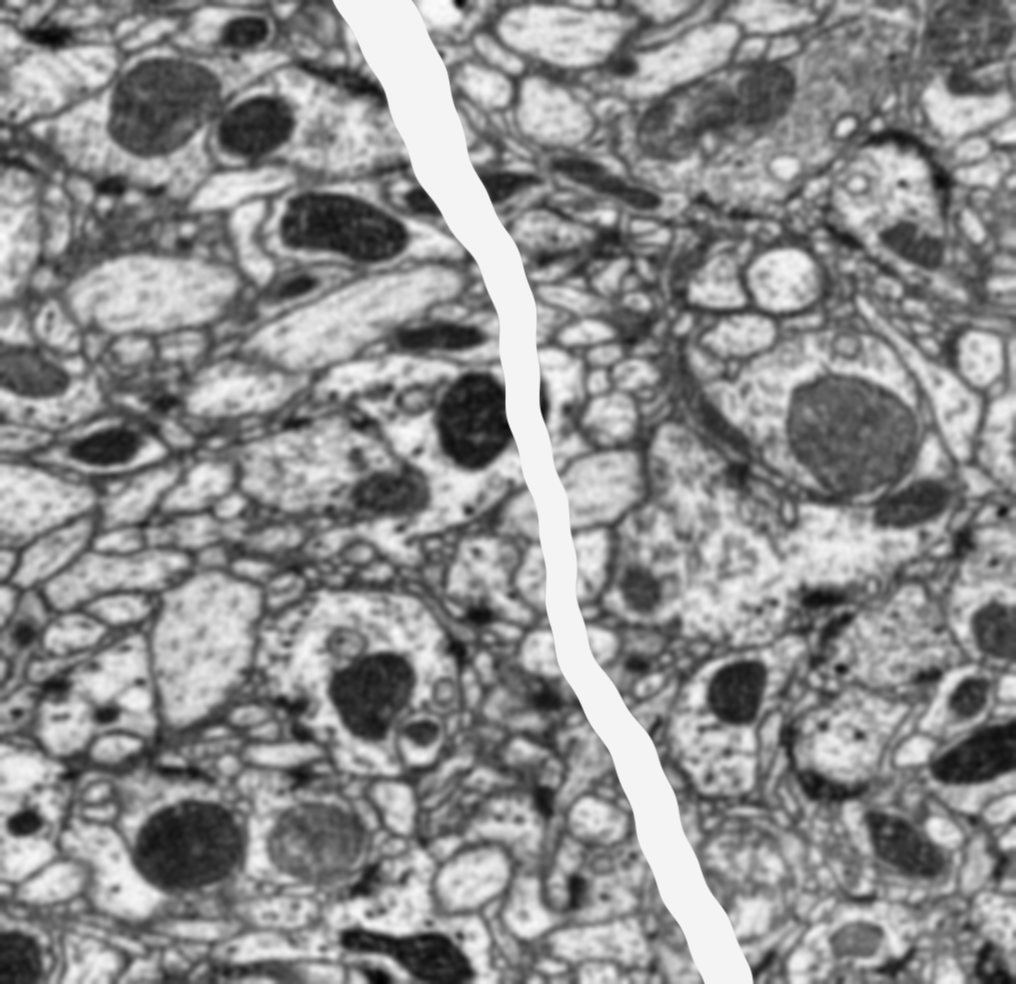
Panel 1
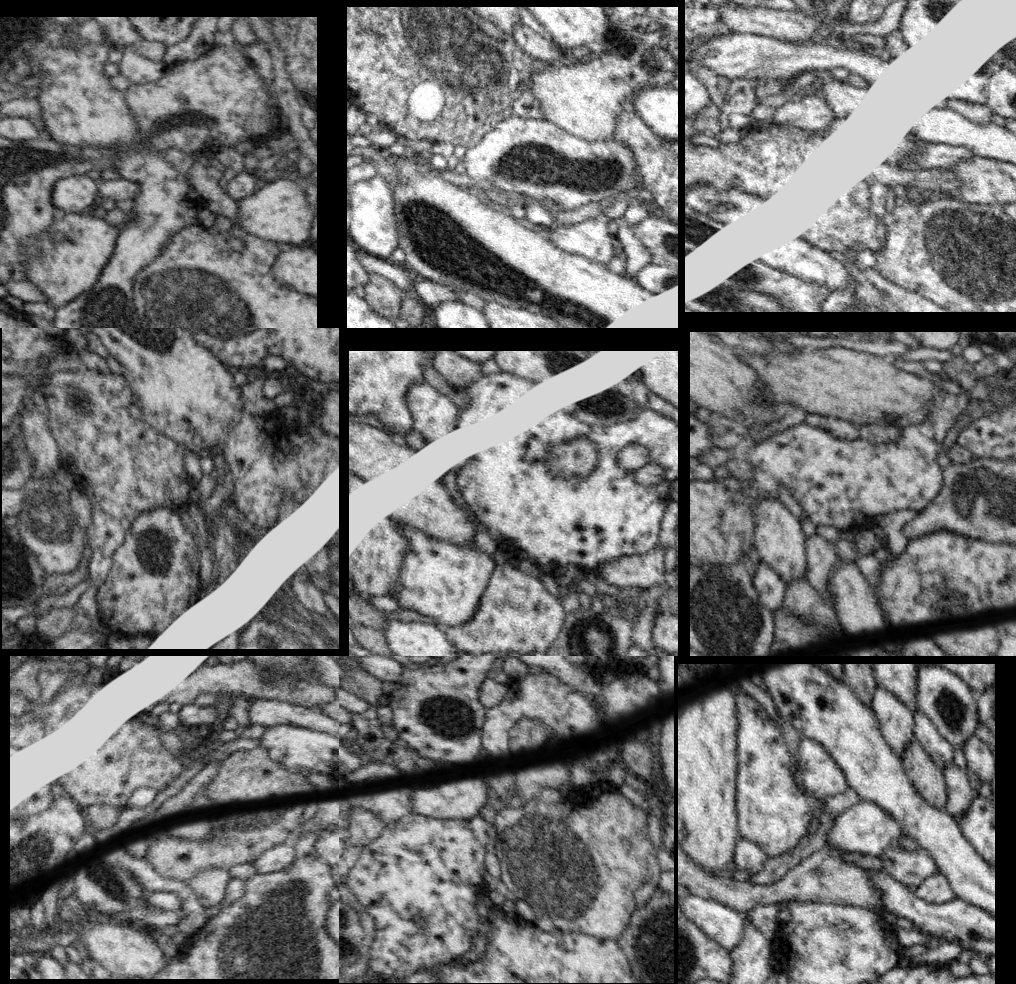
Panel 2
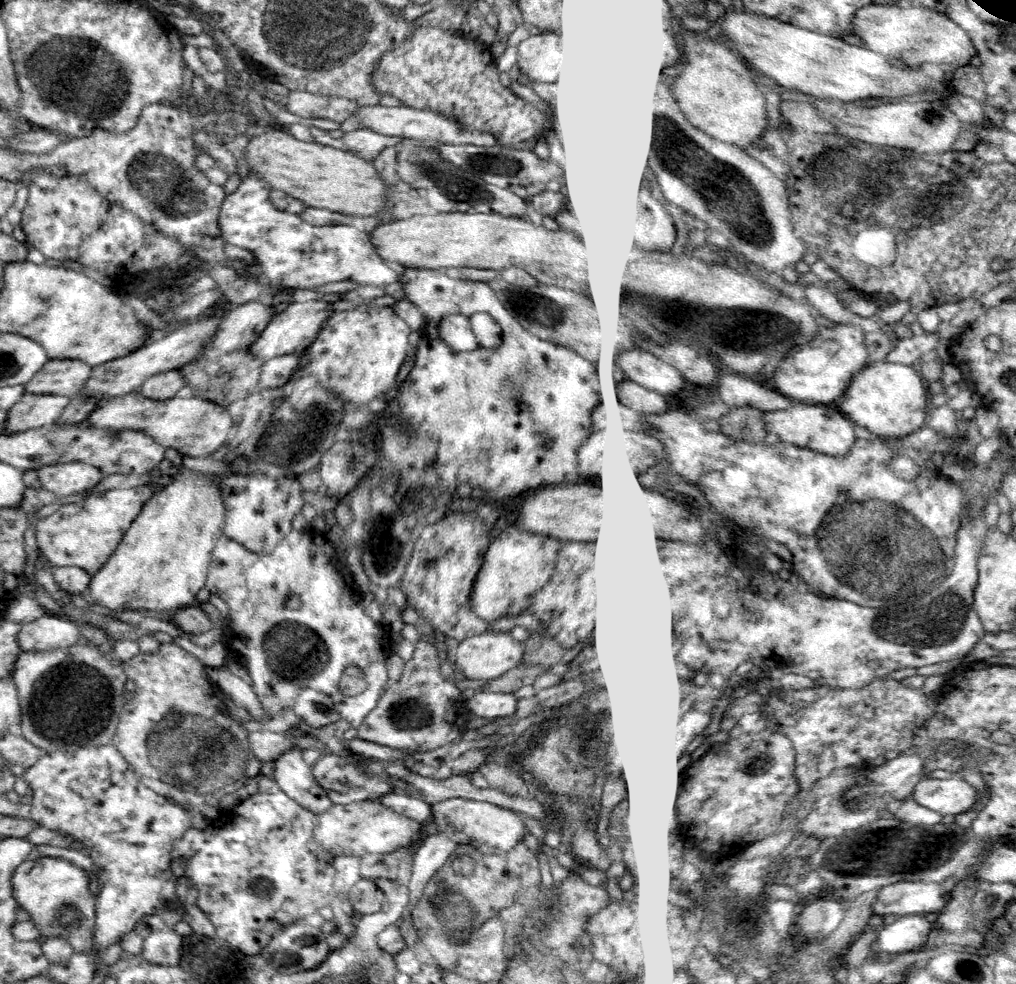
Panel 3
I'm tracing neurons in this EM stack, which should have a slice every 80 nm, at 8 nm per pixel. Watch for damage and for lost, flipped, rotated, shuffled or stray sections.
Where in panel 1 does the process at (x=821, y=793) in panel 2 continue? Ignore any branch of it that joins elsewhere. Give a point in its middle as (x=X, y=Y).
(x=69, y=632)

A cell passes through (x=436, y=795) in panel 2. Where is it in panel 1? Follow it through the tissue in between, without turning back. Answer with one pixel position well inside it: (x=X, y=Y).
(x=397, y=802)

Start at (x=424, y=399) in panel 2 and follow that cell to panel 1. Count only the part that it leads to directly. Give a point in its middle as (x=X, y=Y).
(x=610, y=419)

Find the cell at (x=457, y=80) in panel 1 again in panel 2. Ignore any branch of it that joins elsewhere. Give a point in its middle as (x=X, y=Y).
(x=672, y=114)

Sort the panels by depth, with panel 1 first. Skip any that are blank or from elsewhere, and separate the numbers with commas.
1, 3, 2

